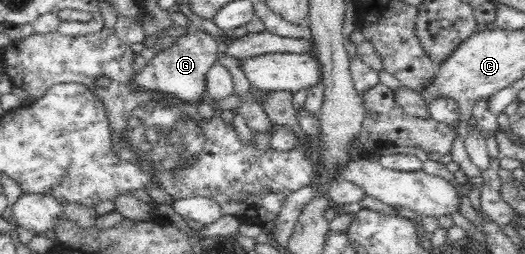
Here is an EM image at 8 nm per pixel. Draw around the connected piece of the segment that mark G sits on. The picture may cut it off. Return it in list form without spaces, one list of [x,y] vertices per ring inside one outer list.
[[[198,29],[188,30],[188,33],[184,34],[176,39],[172,47],[158,52],[142,71],[135,72],[131,79],[131,85],[134,89],[167,93],[190,105],[197,106],[202,101],[210,103],[207,101],[206,75],[210,67],[217,61],[219,43],[208,33]]]

